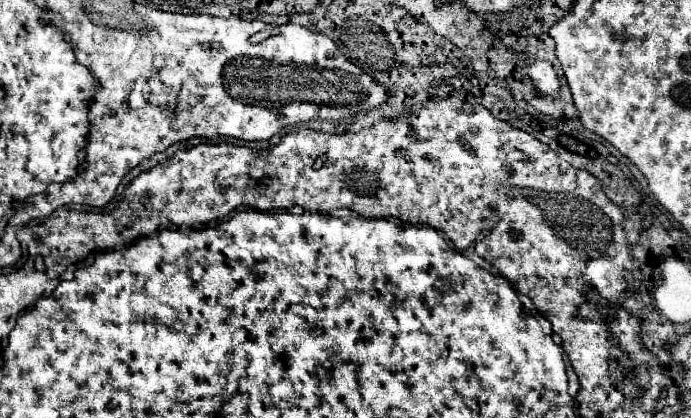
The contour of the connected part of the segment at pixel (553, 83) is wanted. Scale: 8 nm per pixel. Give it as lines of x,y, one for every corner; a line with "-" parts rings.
544,60
544,64
526,64
522,68
522,74
526,78
530,78
534,82
534,86
544,92
544,94
550,94
554,98
560,98
560,78
558,74
554,72
552,64

